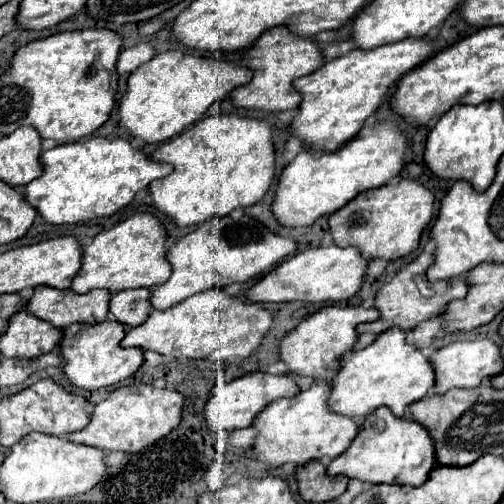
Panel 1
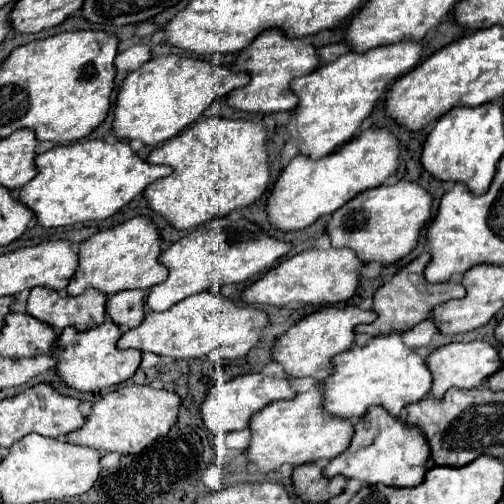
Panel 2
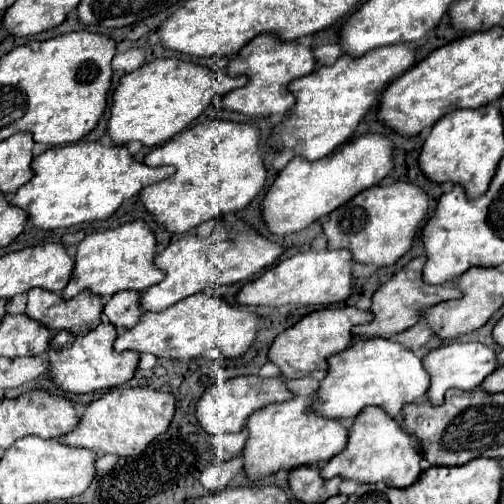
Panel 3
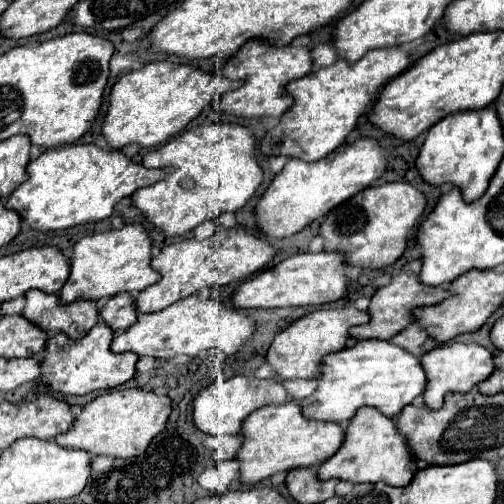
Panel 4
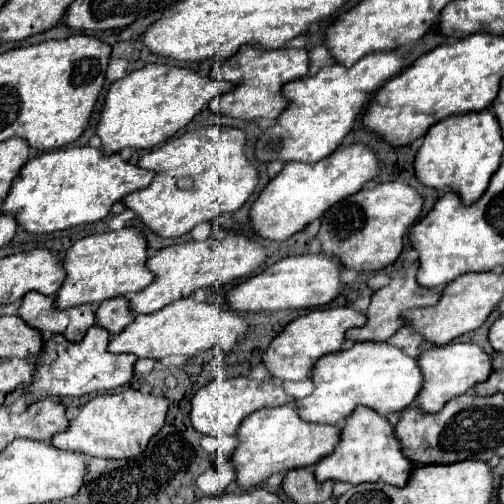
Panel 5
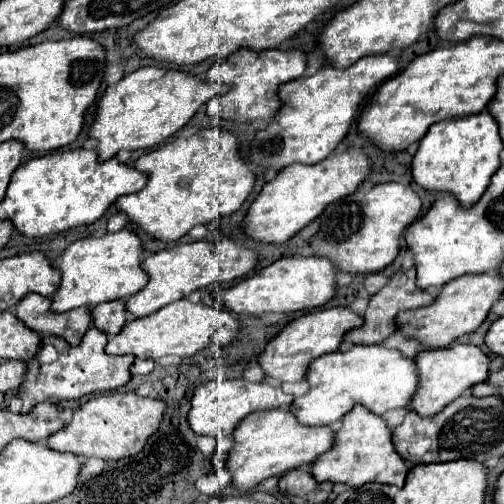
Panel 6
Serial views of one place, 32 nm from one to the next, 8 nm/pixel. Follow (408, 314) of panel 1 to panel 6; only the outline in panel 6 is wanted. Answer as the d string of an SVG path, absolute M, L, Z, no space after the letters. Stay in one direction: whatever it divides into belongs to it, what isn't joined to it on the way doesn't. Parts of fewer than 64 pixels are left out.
M410 268L406 272L400 272L396 276L392 276L392 280L380 290L376 292L372 298L370 298L370 304L368 304L368 310L364 312L364 326L360 328L354 328L350 332L346 332L346 342L352 342L352 344L380 344L384 342L390 334L396 332L398 324L396 324L396 316L398 312L402 310L410 310L410 308L422 308L422 306L428 306L432 304L436 298L428 292L428 290L422 290L416 286L416 268Z

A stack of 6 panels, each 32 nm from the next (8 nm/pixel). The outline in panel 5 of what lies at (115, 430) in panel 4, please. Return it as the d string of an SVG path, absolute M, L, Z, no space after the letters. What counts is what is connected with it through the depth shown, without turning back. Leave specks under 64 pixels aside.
M126 388L112 394L100 394L80 410L80 414L70 422L66 432L60 432L56 434L56 438L52 438L52 444L62 450L84 452L88 456L132 458L142 454L148 446L148 440L162 430L168 406L168 398L144 394L134 388Z

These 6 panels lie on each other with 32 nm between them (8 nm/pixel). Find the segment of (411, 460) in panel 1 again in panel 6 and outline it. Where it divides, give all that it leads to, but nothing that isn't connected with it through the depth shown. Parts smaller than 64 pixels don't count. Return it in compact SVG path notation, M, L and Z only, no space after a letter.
M364 406L352 408L350 416L342 420L342 428L336 432L336 442L332 450L326 452L326 456L320 456L312 464L312 474L320 482L344 482L350 486L358 486L364 482L384 482L402 488L406 482L410 466L406 466L406 460L396 452L392 430L386 426L386 422L370 412Z

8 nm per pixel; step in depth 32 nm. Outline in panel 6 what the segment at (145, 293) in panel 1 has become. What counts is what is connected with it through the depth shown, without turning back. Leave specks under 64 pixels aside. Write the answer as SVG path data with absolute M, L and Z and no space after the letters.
M112 300L112 302L104 302L92 308L92 316L94 316L94 326L104 330L108 336L116 336L124 324L128 322L128 310L126 310L126 302L124 300Z

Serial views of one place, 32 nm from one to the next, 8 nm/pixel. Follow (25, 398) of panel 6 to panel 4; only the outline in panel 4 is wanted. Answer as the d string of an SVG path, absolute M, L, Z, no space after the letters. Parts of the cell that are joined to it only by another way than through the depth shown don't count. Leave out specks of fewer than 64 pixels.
M96 324L84 338L72 340L64 332L48 338L46 358L42 364L42 380L54 390L62 394L88 394L94 390L110 390L124 382L128 382L136 372L138 356L134 352L112 354L110 344L114 340L114 330L108 324Z

